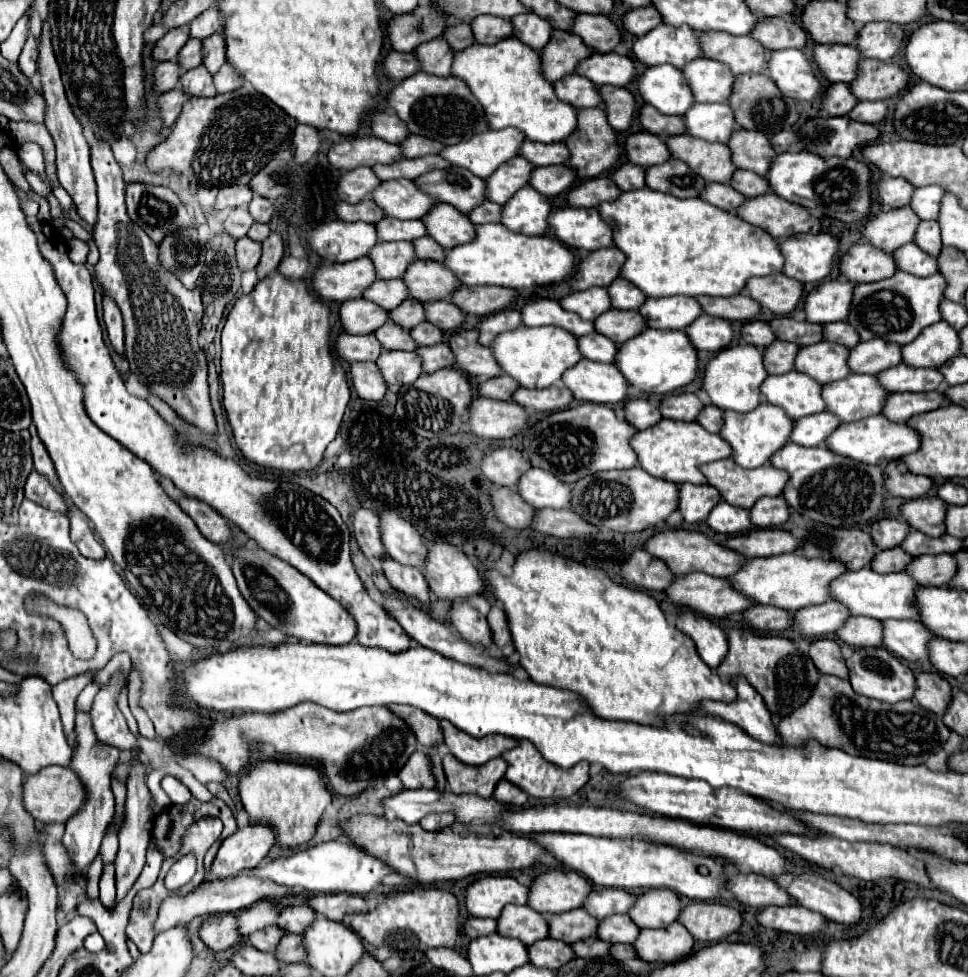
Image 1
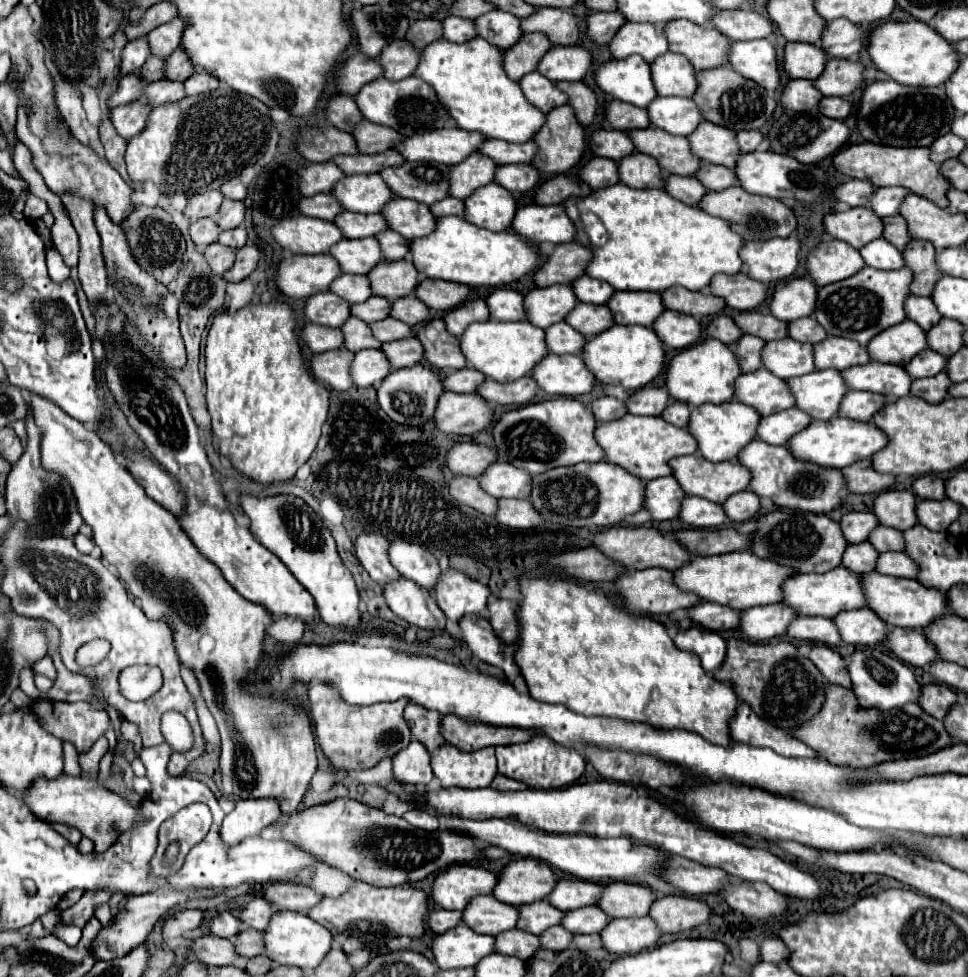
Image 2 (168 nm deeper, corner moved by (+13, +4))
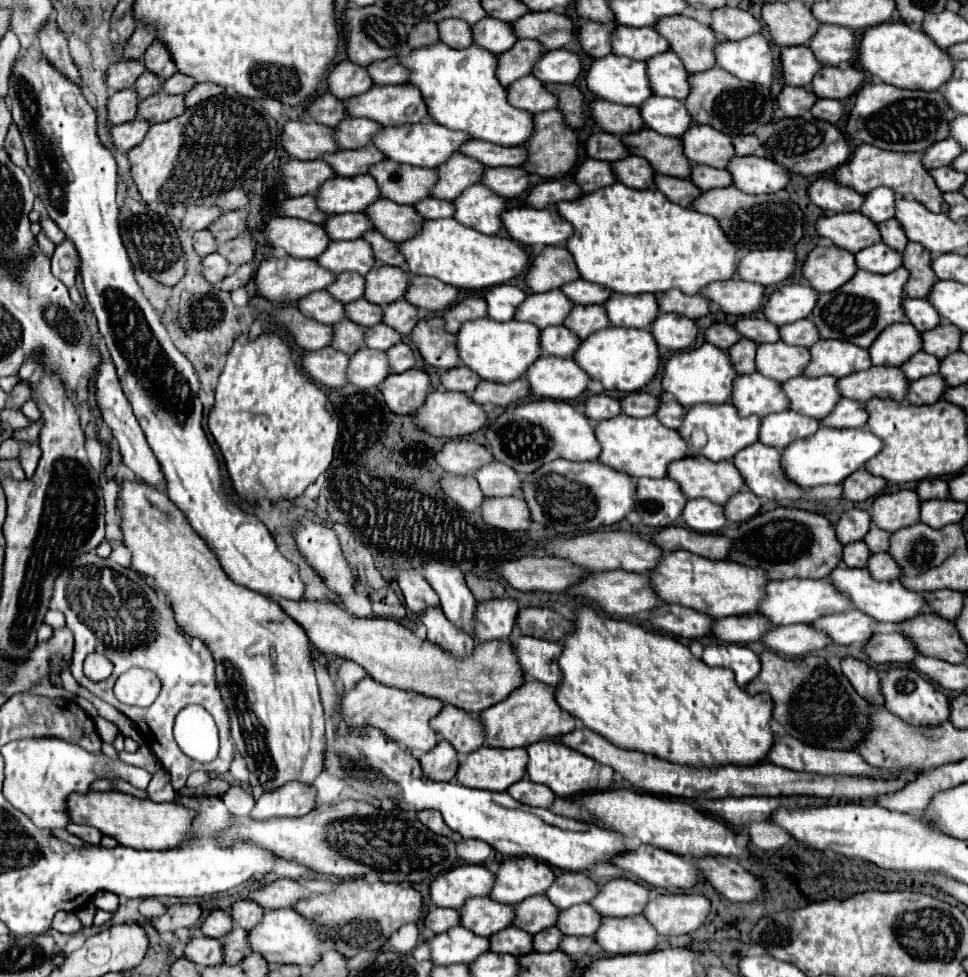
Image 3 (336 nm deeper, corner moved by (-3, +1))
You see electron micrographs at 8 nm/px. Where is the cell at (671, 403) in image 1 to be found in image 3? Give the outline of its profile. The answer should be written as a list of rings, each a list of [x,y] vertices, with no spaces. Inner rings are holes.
[[[640,391],[640,393],[626,395],[622,399],[622,405],[624,405],[624,415],[630,415],[630,417],[650,417],[650,415],[656,415],[656,411],[660,407],[660,399]]]

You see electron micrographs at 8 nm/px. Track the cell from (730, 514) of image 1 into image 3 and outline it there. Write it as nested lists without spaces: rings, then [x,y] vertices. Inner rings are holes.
[[[690,499],[682,511],[682,519],[690,529],[700,533],[716,533],[726,523],[724,507],[708,499]]]

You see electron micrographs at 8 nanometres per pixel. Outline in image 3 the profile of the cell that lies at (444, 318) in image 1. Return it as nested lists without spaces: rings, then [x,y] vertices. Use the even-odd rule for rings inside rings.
[[[400,299],[396,303],[390,303],[384,307],[384,323],[396,331],[400,331],[402,335],[408,335],[414,325],[422,319],[420,309],[416,309],[412,303],[408,303],[406,299]]]

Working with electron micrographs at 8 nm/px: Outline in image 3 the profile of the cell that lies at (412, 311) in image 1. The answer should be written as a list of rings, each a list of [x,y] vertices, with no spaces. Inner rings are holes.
[[[358,299],[356,303],[346,305],[348,319],[362,325],[362,327],[374,327],[382,319],[382,307],[376,303],[370,303],[366,299]]]

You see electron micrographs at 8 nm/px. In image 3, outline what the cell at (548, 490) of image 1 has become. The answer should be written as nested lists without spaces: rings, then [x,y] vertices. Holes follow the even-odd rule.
[[[500,461],[476,471],[476,479],[486,497],[522,497],[522,477]]]

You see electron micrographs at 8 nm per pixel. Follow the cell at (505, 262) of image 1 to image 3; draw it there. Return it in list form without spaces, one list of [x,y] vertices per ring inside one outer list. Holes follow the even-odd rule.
[[[456,219],[426,221],[422,233],[404,241],[400,251],[406,257],[408,269],[416,275],[430,275],[460,289],[486,289],[504,285],[522,275],[530,267],[530,257],[520,243],[504,235],[484,235]]]

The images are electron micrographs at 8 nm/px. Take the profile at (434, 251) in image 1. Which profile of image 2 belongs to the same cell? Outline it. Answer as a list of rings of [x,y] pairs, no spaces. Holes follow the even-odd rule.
[[[384,230],[380,232],[380,236],[376,236],[376,240],[380,242],[380,250],[386,260],[408,258],[408,242],[400,234],[392,230]]]

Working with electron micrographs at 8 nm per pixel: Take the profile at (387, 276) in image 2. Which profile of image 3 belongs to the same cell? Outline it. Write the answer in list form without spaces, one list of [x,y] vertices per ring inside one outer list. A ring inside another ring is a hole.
[[[376,265],[368,275],[366,275],[366,293],[364,299],[370,303],[378,305],[388,305],[398,299],[402,299],[412,283],[412,273],[400,269],[400,267],[390,267],[390,265]]]

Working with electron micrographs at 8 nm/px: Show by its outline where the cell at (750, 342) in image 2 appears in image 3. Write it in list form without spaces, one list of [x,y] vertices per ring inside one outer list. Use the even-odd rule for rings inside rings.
[[[742,339],[740,343],[736,343],[736,347],[728,349],[732,365],[740,375],[750,375],[756,371],[756,349],[758,349],[758,343],[750,339]]]

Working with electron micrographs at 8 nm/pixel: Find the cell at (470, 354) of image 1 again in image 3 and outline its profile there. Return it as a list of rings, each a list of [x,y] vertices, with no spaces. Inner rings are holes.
[[[422,319],[414,327],[414,341],[424,361],[436,369],[454,369],[460,365],[460,355],[456,351],[456,335],[444,329],[442,319]]]

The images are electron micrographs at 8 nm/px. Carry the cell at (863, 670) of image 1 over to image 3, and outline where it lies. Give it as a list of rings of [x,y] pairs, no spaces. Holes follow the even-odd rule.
[[[890,667],[884,671],[884,677],[880,681],[882,695],[886,699],[886,709],[904,719],[906,723],[942,723],[950,715],[950,703],[948,697],[942,691],[936,691],[936,687],[924,679],[916,669],[912,667]]]

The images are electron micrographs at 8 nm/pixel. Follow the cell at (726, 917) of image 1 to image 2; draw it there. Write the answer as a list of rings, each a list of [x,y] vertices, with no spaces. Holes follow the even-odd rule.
[[[674,894],[674,896],[656,898],[652,902],[648,916],[656,920],[656,926],[660,928],[660,932],[678,934],[706,922],[710,916],[710,908],[702,900]]]

